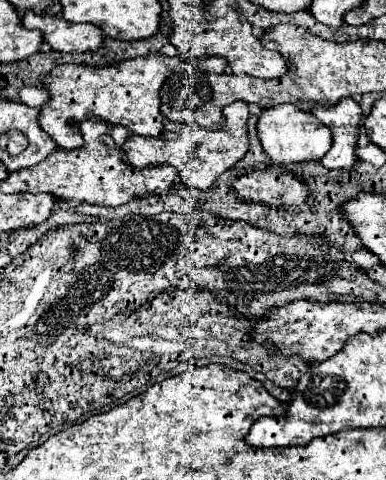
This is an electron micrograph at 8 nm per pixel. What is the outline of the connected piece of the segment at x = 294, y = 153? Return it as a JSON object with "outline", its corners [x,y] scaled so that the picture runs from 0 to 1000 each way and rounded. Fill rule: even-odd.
{"outline":[[[725,217],[699,229],[679,229],[668,242],[668,288],[684,304],[684,317],[715,342],[788,338],[788,333],[829,333],[855,313],[855,271],[819,250],[803,233],[782,233],[762,217]]]}

